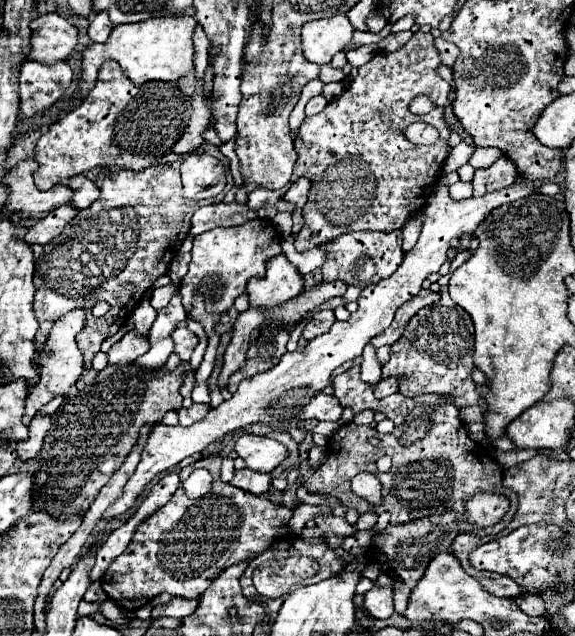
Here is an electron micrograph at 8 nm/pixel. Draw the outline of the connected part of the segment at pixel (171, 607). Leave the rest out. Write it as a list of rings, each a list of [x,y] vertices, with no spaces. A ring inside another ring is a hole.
[[[172,597],[170,603],[166,605],[156,605],[152,609],[152,617],[150,619],[158,619],[158,617],[186,617],[190,615],[198,605],[198,599],[182,599],[182,597]]]

